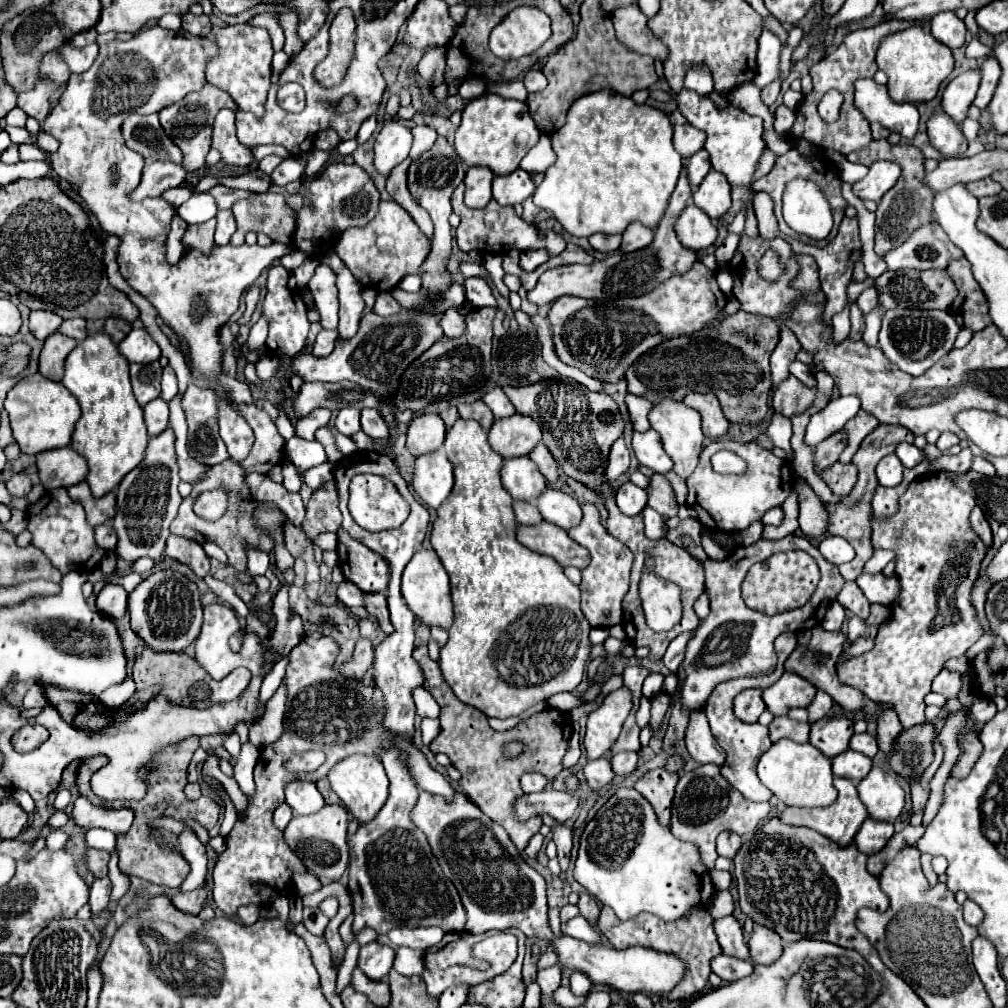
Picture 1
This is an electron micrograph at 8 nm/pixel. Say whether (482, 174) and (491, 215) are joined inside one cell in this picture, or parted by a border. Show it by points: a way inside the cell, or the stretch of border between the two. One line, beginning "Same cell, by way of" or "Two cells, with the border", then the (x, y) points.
Two cells, with the border (462, 184), (464, 184), (465, 205), (467, 205), (467, 207), (470, 207), (471, 209), (485, 208), (493, 199)

